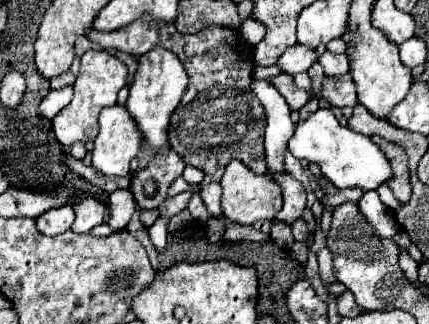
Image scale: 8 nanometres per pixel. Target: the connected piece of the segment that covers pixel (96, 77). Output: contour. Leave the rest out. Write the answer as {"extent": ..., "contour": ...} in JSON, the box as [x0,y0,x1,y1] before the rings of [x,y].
{"extent":[52,50,128,146],"contour":[[[88,50],[80,58],[80,74],[74,82],[74,98],[72,102],[62,108],[56,118],[52,118],[52,128],[60,144],[72,146],[74,142],[88,142],[94,140],[98,134],[98,114],[106,106],[116,104],[116,96],[120,88],[126,86],[128,68],[106,50]]]}

